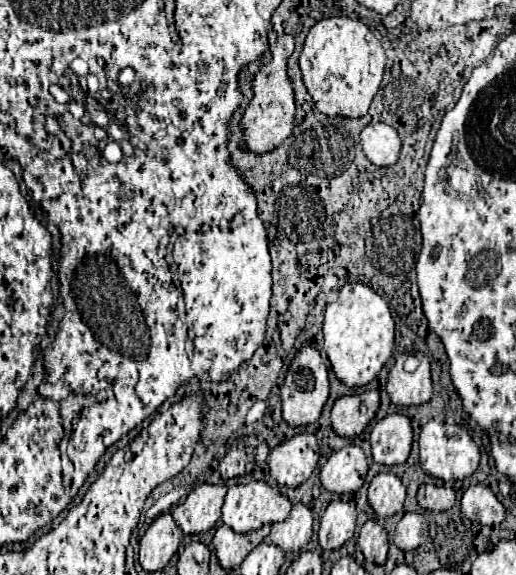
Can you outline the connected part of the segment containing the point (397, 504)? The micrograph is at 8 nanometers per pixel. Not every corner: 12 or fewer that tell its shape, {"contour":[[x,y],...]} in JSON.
{"contour":[[391,472],[369,484],[369,504],[377,516],[403,508],[405,486]]}

